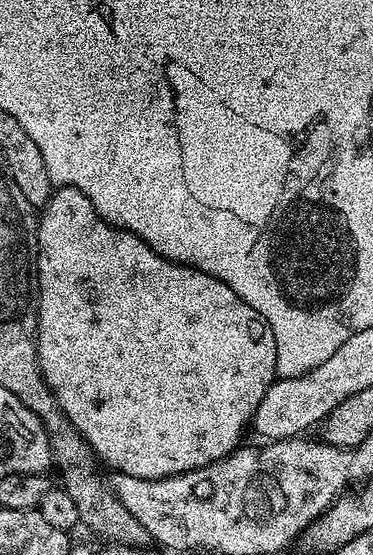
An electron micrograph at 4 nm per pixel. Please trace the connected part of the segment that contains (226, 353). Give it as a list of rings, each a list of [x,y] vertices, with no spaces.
[[[57,187],[37,220],[37,289],[37,356],[41,372],[71,425],[75,425],[77,432],[89,442],[93,454],[104,466],[106,463],[114,467],[114,472],[140,479],[165,479],[168,475],[181,475],[225,459],[242,446],[241,434],[252,424],[255,409],[259,409],[259,401],[263,401],[263,393],[267,393],[278,373],[275,337],[267,321],[251,309],[235,289],[197,267],[185,267],[182,263],[162,259],[135,233],[112,227],[97,212],[95,205],[91,205],[88,197],[74,187]]]

